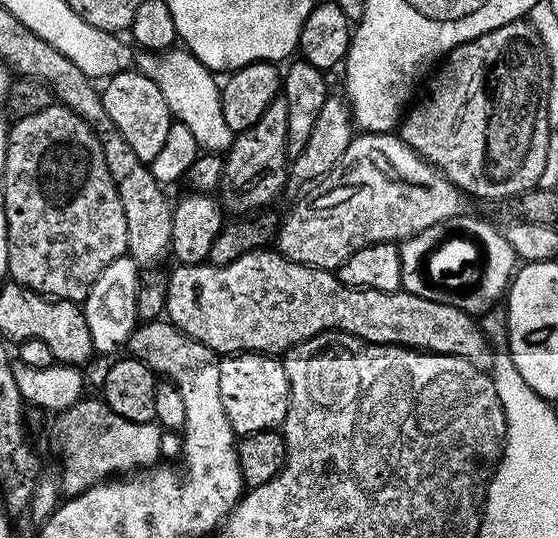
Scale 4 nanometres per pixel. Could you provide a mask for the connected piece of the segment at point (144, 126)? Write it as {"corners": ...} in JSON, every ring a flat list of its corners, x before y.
{"corners":[[131,68,119,74,113,74,101,87,100,93,104,112,108,112,120,136,128,140,132,152,136,152,136,156,140,156,140,160,147,164,156,160,160,148,164,148,164,140,168,137,168,128,172,121,167,101,164,100,160,88,139,70]]}

